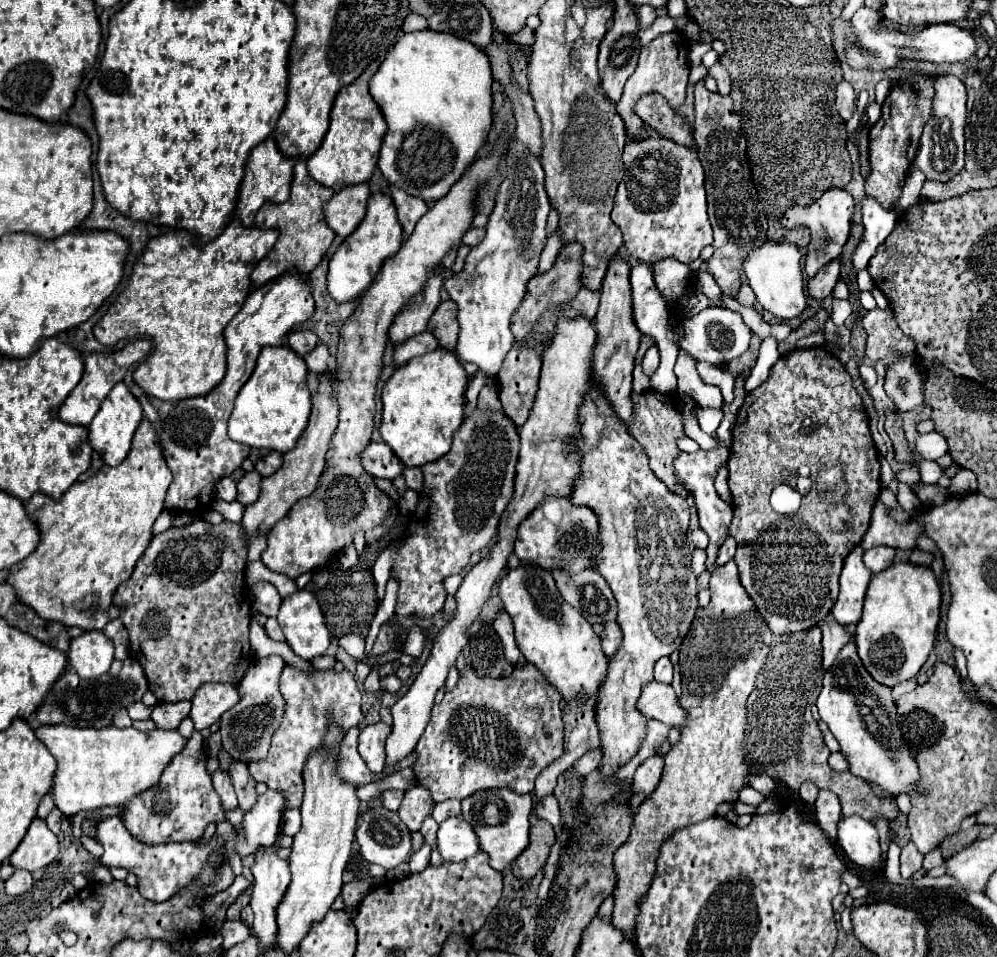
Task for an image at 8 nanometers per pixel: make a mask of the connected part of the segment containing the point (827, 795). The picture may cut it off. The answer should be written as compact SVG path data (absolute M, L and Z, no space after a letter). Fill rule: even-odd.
M819 790L819 796L815 800L815 816L823 832L831 838L837 838L837 818L841 818L841 806L839 798L833 792Z

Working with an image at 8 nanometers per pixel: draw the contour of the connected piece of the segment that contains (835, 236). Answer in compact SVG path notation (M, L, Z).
M831 188L827 190L817 202L813 202L807 208L795 206L787 210L779 222L785 228L795 228L797 224L807 224L811 230L811 242L807 246L807 256L805 256L805 274L807 278L813 278L823 266L827 266L831 260L839 258L841 248L845 246L851 230L851 218L853 218L853 198L847 190L843 188Z

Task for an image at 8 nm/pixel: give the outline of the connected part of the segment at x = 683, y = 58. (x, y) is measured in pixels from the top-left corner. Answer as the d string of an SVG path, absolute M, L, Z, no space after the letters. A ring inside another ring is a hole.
M683 32L661 34L655 40L651 40L647 46L641 48L639 66L633 72L633 76L627 80L623 98L617 104L617 112L623 116L625 126L627 126L627 140L635 140L635 136L641 134L641 130L643 130L641 118L637 118L635 112L633 112L635 100L639 96L649 94L649 92L659 92L659 94L663 94L669 100L669 104L673 108L679 108L683 104L685 88L687 88L687 80L689 80L689 48L691 48L691 42L685 40Z

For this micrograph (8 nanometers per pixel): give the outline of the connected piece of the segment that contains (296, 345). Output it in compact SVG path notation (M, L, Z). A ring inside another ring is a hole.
M295 330L295 332L287 334L289 348L295 350L299 356L305 356L305 352L315 348L317 342L319 342L319 338L311 330Z

